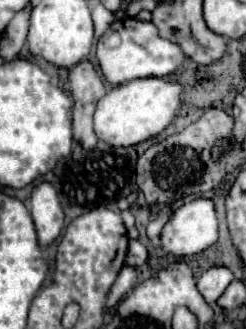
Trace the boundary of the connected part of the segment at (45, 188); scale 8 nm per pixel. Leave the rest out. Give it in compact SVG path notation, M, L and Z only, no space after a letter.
M40 184L32 192L32 220L36 226L40 246L50 246L62 232L64 214L54 186Z

